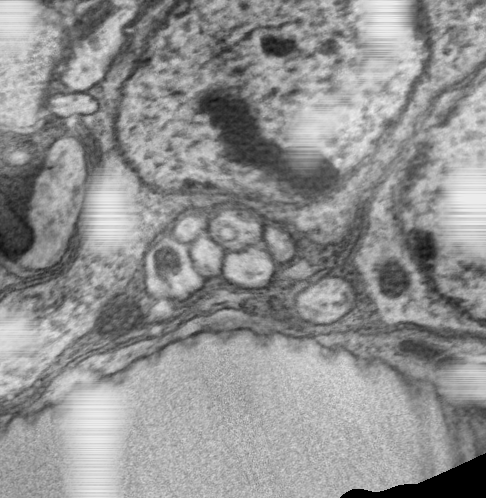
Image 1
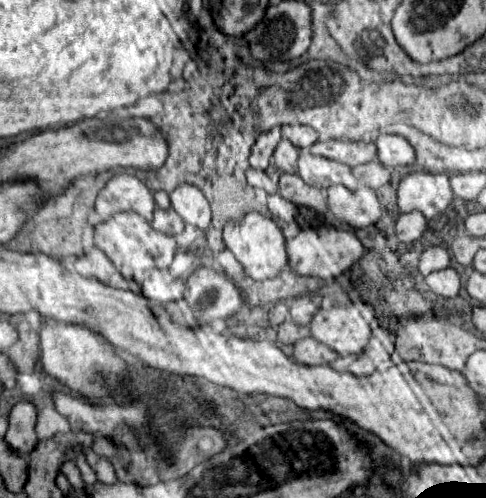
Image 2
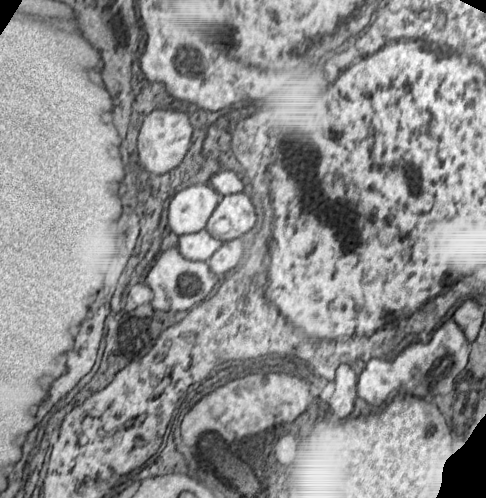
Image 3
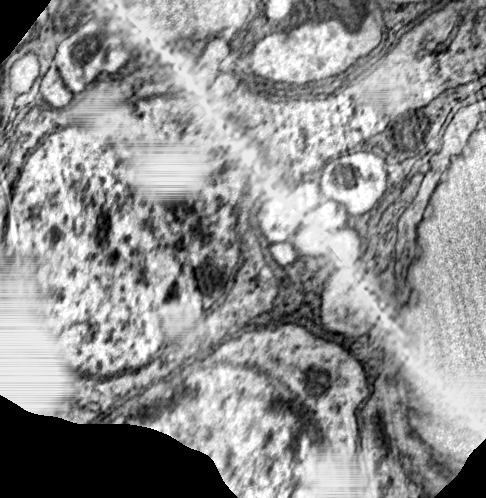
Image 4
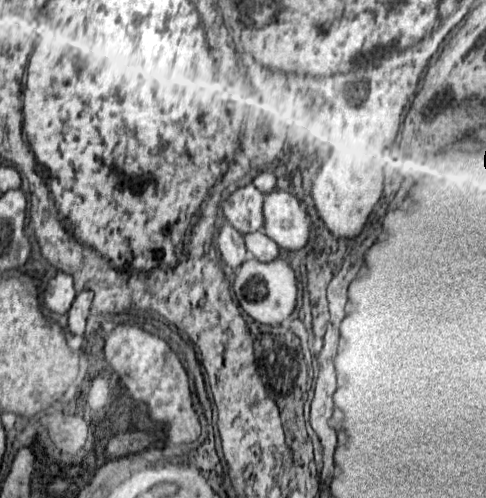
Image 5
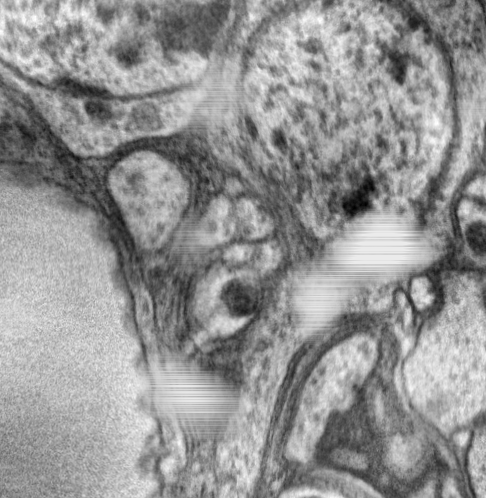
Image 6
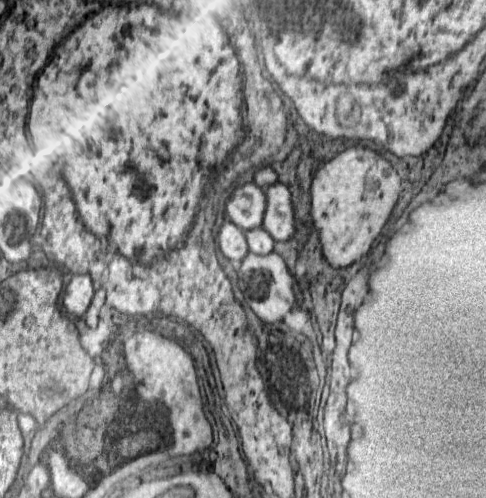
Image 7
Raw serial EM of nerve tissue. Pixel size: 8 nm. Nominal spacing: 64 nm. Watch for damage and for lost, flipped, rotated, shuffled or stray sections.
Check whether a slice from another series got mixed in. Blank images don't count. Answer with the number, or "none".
2

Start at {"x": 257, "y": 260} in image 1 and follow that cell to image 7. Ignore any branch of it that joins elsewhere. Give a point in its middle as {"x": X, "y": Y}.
{"x": 278, "y": 221}

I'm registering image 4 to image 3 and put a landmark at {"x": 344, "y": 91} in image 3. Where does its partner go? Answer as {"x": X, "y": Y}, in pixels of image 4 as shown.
{"x": 157, "y": 339}

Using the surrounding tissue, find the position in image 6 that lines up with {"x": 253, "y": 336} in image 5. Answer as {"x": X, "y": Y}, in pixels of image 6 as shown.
{"x": 234, "y": 353}

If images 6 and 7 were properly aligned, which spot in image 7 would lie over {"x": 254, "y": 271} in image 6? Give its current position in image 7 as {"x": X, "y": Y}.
{"x": 252, "y": 262}

